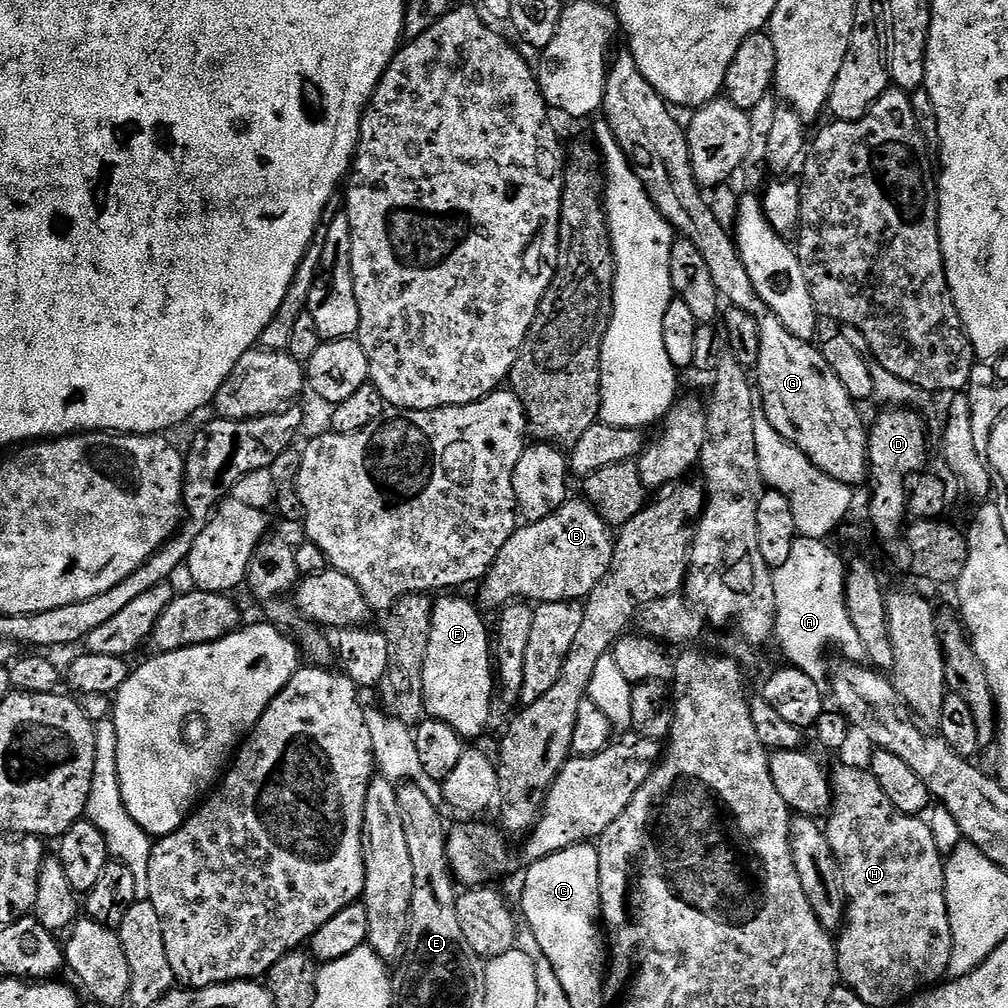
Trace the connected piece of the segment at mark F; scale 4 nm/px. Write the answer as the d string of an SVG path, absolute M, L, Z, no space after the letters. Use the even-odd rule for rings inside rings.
M444 594L432 605L430 622L430 646L426 646L426 666L422 670L424 710L431 719L446 722L465 741L476 739L488 728L492 716L492 684L494 688L494 652L490 647L490 628L480 617L481 609L475 603L463 600L460 594Z

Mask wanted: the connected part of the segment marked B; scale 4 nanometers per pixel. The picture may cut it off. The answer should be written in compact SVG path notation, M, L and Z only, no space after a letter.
M570 498L552 516L517 527L479 585L479 603L485 609L499 610L513 602L583 601L610 570L613 543L613 529L591 504L583 498Z

